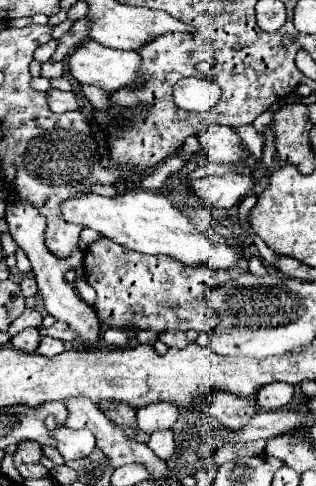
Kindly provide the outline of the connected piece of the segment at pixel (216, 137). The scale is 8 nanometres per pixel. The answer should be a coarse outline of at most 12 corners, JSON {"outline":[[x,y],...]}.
{"outline":[[212,124],[198,134],[210,162],[238,164],[244,144],[234,128]]}

